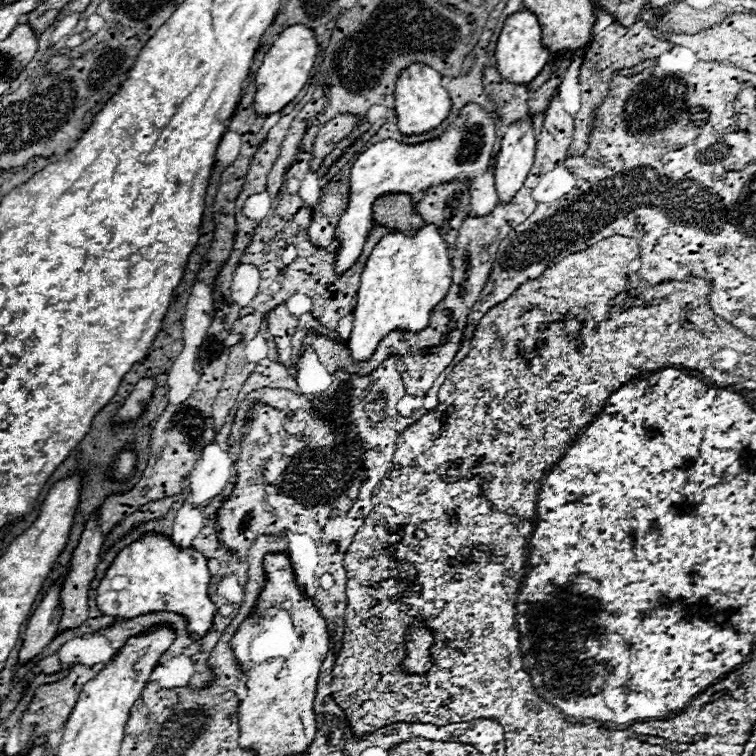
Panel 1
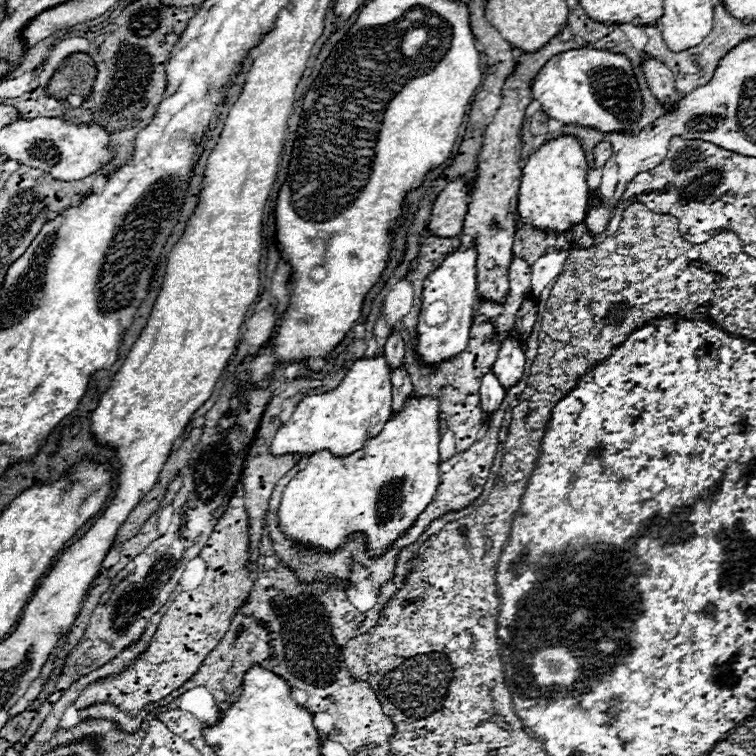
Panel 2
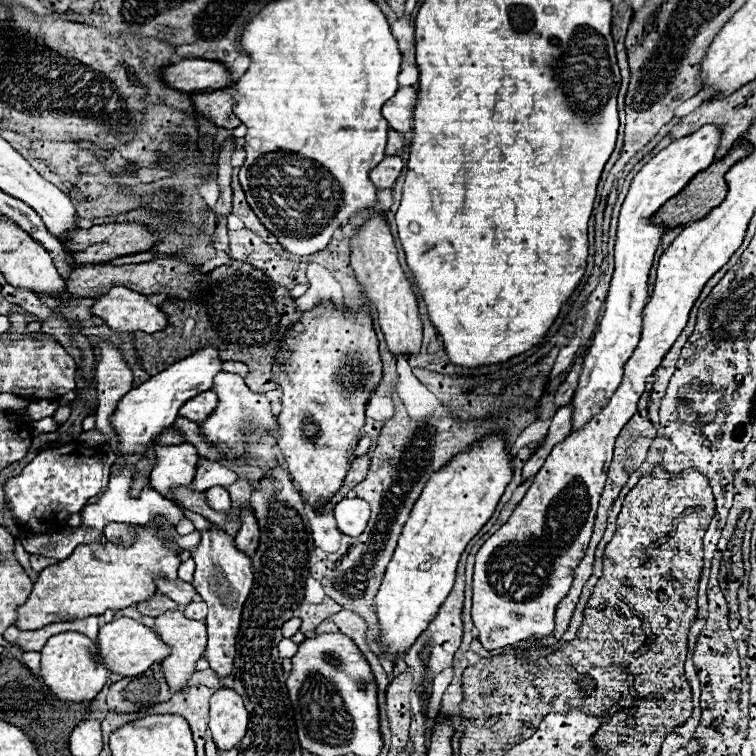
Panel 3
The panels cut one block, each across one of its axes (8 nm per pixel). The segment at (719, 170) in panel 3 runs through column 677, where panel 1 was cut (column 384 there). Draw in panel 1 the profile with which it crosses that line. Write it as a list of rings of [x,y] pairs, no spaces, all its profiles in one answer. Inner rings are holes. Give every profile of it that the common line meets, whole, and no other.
[[[408,194],[402,196],[380,196],[376,204],[372,204],[374,220],[390,230],[400,230],[408,232],[412,230],[412,216],[414,216],[414,206],[412,198]]]

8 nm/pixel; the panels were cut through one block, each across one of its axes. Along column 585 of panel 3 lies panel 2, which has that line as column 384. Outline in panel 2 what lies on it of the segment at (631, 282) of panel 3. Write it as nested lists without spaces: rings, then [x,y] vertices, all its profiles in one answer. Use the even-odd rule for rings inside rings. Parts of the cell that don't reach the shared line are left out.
[[[384,356],[362,358],[354,362],[346,378],[338,388],[326,394],[308,396],[298,406],[292,418],[276,432],[272,438],[270,454],[296,454],[298,458],[308,458],[316,452],[328,450],[332,456],[350,456],[364,448],[364,442],[378,436],[384,424],[390,420],[392,404],[392,382]]]

